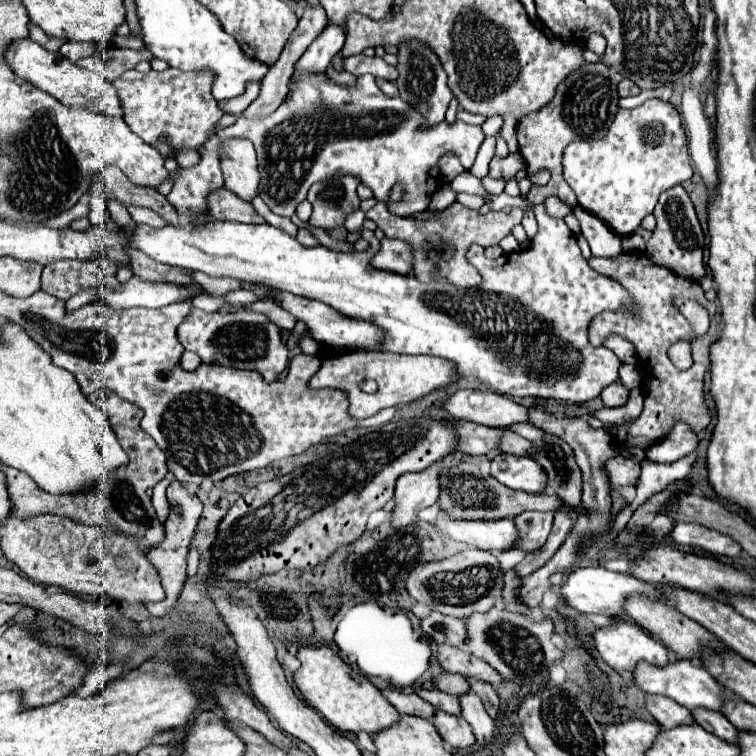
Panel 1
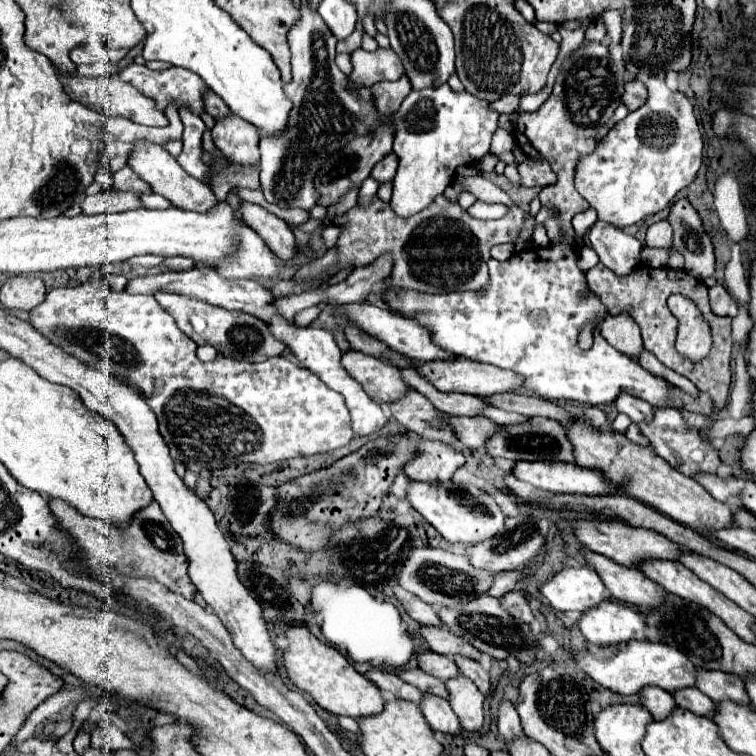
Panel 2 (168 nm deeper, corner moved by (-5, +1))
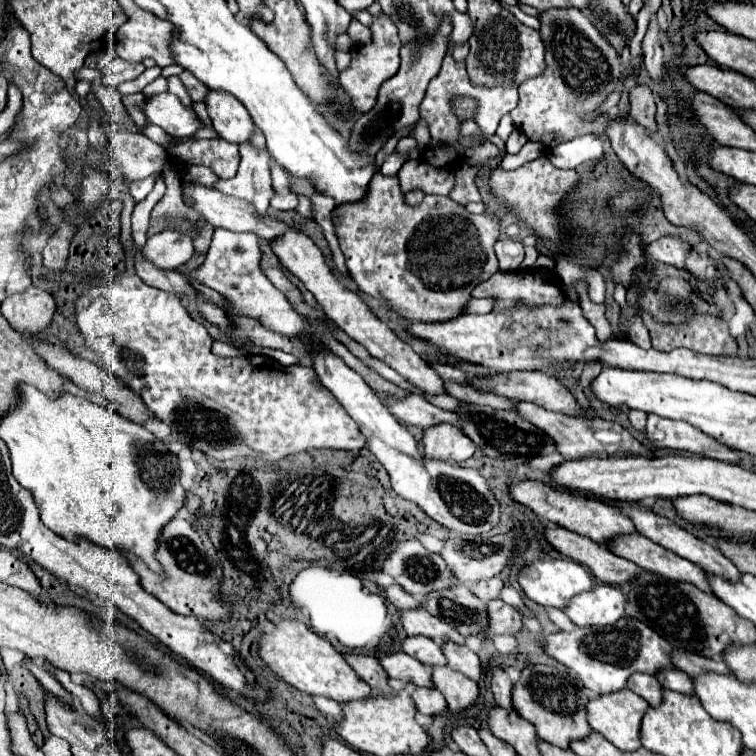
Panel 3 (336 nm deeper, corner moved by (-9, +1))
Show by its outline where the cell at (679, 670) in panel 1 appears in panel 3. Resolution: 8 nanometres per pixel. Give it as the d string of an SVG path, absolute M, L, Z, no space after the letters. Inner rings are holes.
M622 617L620 621L616 621L616 625L606 625L606 627L574 627L572 631L558 631L558 633L550 633L544 637L544 645L542 645L544 653L548 653L550 657L554 657L558 663L562 663L566 669L574 671L580 679L580 683L596 693L614 693L626 687L626 679L634 673L634 671L642 671L648 675L654 675L660 667L672 665L670 657L672 657L672 647L668 641L664 641L654 629L650 629L648 625L644 625L642 621L634 619L634 617Z

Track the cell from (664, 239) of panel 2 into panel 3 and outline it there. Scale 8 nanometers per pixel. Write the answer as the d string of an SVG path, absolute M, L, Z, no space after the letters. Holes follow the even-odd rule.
M662 237L654 243L650 243L646 247L646 251L648 251L648 257L652 257L654 261L662 261L662 263L682 269L688 247L690 245L686 241L682 241L680 237Z

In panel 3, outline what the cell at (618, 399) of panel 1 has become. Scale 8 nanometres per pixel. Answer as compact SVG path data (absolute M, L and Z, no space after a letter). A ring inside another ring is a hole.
M648 415L646 435L648 441L658 449L666 447L674 451L690 451L694 455L704 455L726 463L740 461L736 449L728 445L720 445L720 441L708 437L706 433L700 433L700 429L688 425L686 421L672 421L672 419L662 419L658 415Z

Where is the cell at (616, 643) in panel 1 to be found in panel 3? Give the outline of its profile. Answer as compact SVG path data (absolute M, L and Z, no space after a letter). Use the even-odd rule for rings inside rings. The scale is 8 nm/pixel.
M598 583L588 593L580 593L572 597L572 601L564 607L564 613L576 625L614 625L620 617L624 617L626 597L614 585Z

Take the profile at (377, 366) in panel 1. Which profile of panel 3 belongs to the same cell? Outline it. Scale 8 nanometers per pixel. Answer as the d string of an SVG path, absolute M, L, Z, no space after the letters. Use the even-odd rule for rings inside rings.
M512 371L512 373L494 375L494 377L476 377L472 381L472 385L480 391L492 391L492 393L504 395L512 401L536 403L548 411L556 411L556 413L564 413L564 415L572 415L572 417L574 415L588 415L588 411L578 405L578 401L570 393L570 389L564 389L564 385L560 385L560 381L556 381L556 377L548 375L546 371Z

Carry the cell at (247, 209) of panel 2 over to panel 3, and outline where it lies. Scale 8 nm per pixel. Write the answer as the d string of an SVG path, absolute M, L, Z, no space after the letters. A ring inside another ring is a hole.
M290 229L284 237L280 237L278 241L272 241L270 243L274 253L278 255L280 263L290 269L304 285L308 291L314 293L318 305L322 307L322 311L346 333L350 335L356 343L360 343L362 347L368 349L368 353L380 361L384 361L386 365L390 365L394 371L398 371L406 381L410 381L412 385L420 387L422 391L426 393L432 393L432 395L442 395L446 393L444 387L442 387L442 379L438 377L438 373L420 357L414 353L414 349L404 341L400 339L386 323L382 323L372 311L370 307L364 303L364 299L356 293L356 291L350 291L346 289L338 277L334 275L334 271L330 269L330 265L326 263L322 251L314 245L314 241L310 237L306 237L304 233L300 231L294 231Z

